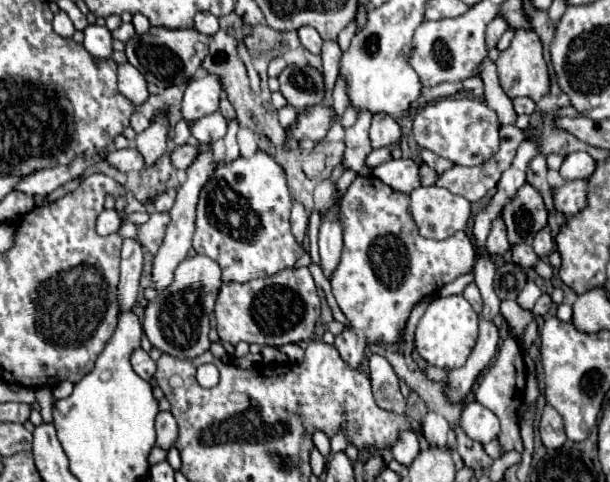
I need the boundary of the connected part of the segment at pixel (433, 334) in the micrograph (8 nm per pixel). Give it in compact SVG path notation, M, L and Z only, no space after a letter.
M448 295L448 297L436 297L428 305L426 313L422 315L416 327L414 343L416 351L420 353L420 357L428 361L428 365L452 369L466 363L470 351L476 345L476 339L478 339L478 313L462 295Z

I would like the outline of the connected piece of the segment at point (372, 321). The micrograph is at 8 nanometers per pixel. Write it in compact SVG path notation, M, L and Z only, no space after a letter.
M358 175L348 187L346 195L342 197L340 209L342 209L342 225L344 225L344 249L338 269L334 271L334 277L330 277L330 285L338 301L338 307L350 321L352 329L350 331L346 329L340 335L336 335L333 346L338 349L340 357L354 369L362 361L368 341L402 343L404 327L412 307L418 301L422 301L426 295L438 291L442 285L470 271L474 265L474 245L464 231L454 233L444 241L424 239L410 217L408 195L392 191L374 175Z

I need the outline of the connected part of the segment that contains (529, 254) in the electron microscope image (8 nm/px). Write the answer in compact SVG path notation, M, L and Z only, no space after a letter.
M516 245L516 247L512 247L512 259L520 267L530 269L530 267L536 267L540 257L534 253L534 249L530 245Z

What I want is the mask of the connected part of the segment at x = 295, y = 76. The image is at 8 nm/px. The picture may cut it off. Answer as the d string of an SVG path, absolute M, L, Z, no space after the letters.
M288 65L280 77L280 93L296 109L306 109L318 105L324 99L324 83L320 71L314 67Z

